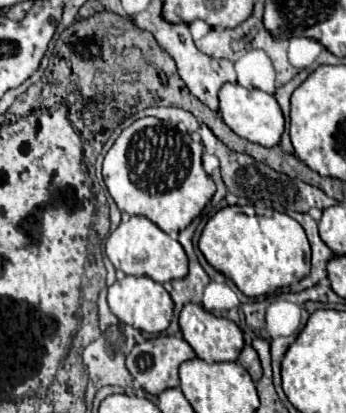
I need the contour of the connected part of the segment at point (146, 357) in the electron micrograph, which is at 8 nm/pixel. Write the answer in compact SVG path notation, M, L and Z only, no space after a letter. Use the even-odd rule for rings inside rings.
M160 335L154 339L148 339L144 343L134 345L130 355L126 357L126 369L138 381L138 385L152 395L160 395L164 389L178 387L178 367L180 363L194 359L194 349L180 337L180 335Z

